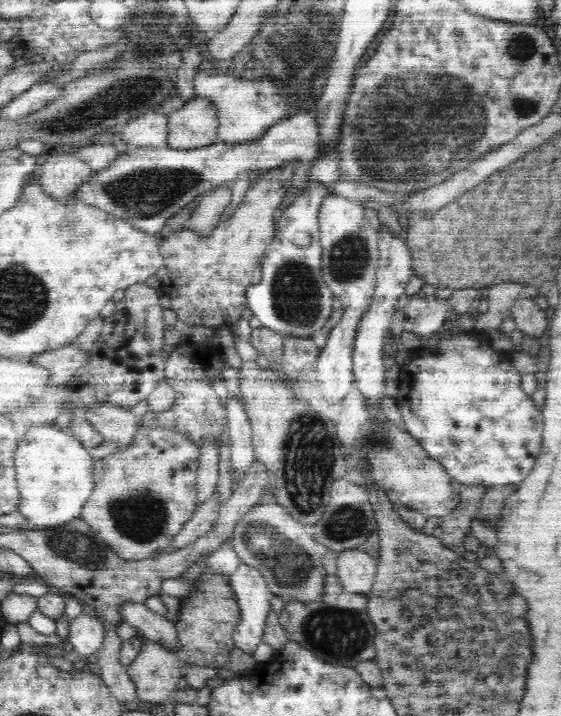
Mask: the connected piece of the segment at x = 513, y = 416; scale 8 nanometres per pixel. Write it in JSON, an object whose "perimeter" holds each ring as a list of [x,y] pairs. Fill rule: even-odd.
{"perimeter":[[[448,331],[436,344],[420,347],[417,356],[400,369],[398,406],[402,410],[403,427],[418,440],[454,480],[461,484],[517,486],[536,464],[542,452],[544,418],[530,395],[521,388],[521,374],[508,358],[496,352],[466,331]]]}

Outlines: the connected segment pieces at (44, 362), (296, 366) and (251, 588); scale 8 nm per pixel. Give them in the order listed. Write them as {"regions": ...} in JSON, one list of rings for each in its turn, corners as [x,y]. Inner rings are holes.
{"regions":[[[[76,344],[62,346],[56,350],[31,357],[31,363],[46,368],[52,374],[52,382],[62,386],[72,380],[72,376],[89,360],[89,351],[81,350]]],[[[284,336],[283,356],[277,368],[281,372],[283,379],[288,382],[295,382],[306,365],[317,362],[321,352],[312,338],[292,338]]],[[[243,562],[228,581],[240,609],[240,620],[232,633],[235,647],[247,654],[254,654],[263,642],[261,638],[271,609],[271,594],[260,573]]]]}

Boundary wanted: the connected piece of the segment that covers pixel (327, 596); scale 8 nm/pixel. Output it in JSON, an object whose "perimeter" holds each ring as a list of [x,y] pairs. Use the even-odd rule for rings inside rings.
{"perimeter":[[[327,575],[324,580],[324,596],[316,602],[286,602],[279,616],[280,625],[286,629],[290,641],[297,642],[314,656],[330,664],[355,669],[358,663],[375,660],[376,629],[367,613],[366,594],[354,594],[344,590],[337,575]]]}

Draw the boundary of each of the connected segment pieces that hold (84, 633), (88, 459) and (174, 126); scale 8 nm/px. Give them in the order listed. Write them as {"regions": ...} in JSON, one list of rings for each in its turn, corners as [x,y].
{"regions":[[[[85,609],[82,616],[70,620],[69,629],[69,645],[82,658],[81,666],[84,668],[86,659],[96,656],[101,650],[105,627],[91,610]]],[[[34,426],[24,434],[14,454],[16,478],[20,488],[20,512],[32,520],[34,528],[62,525],[80,519],[95,487],[94,460],[74,436],[56,426]]],[[[196,95],[168,116],[170,148],[193,149],[217,142],[219,118],[210,99]]]]}

